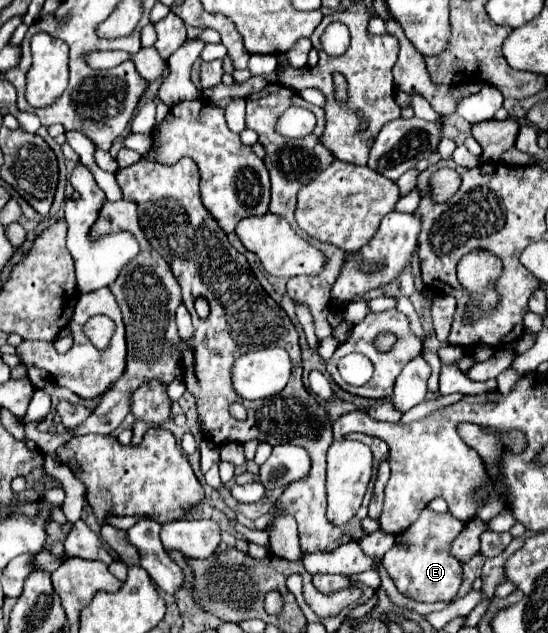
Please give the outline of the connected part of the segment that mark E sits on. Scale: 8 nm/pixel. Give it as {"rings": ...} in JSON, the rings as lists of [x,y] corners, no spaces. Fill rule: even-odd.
{"rings":[[[424,508],[420,518],[408,530],[396,534],[396,544],[384,554],[382,566],[404,596],[426,604],[456,598],[462,584],[462,564],[450,554],[450,546],[462,528],[464,522],[450,512],[436,514],[430,508]]]}

